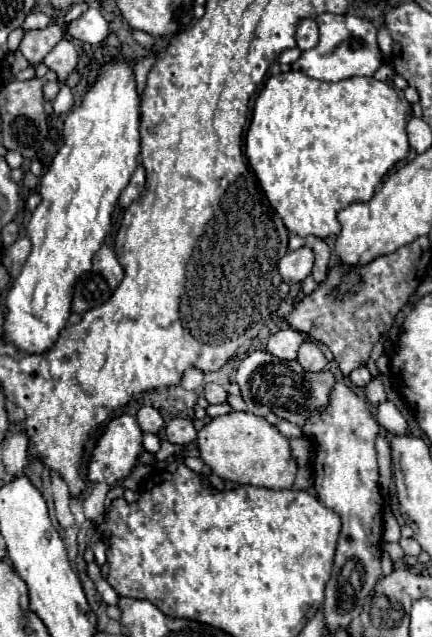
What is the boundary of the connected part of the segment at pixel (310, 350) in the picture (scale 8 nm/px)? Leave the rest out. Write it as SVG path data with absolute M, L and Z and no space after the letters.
M305 342L305 344L299 348L299 358L297 358L297 362L299 362L305 370L309 370L309 372L321 372L321 370L325 370L325 366L327 366L327 358L325 358L323 352L321 352L315 344L311 344L311 342Z

